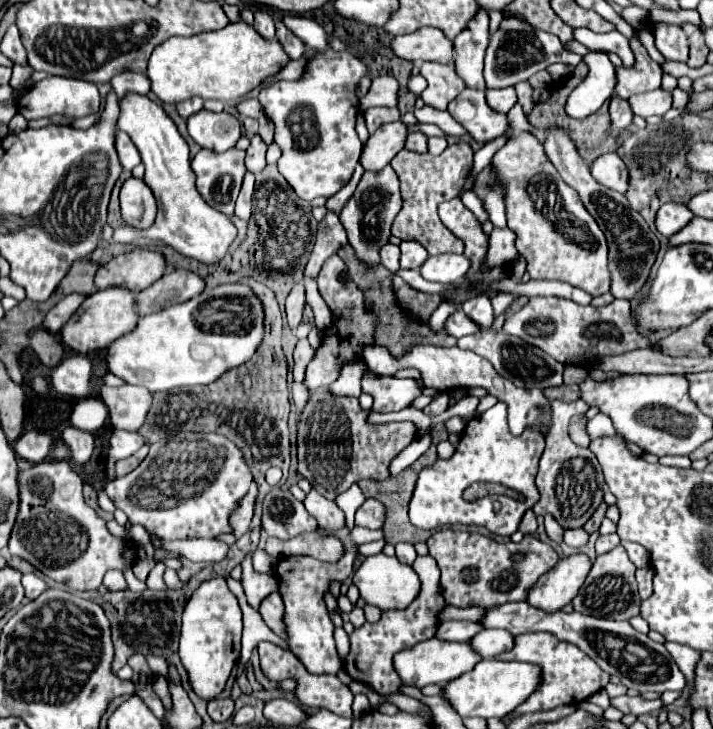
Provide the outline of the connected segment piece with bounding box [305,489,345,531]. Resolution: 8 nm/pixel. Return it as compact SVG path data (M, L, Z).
M311 489L311 493L307 495L305 507L317 519L321 529L337 531L337 529L345 527L345 515L341 513L341 509L337 509L337 505L333 501L327 501L315 489Z

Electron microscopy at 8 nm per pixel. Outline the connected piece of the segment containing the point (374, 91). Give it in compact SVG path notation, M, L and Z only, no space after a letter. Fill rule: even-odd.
M375 77L365 97L361 97L361 109L369 107L395 107L399 83L393 77Z

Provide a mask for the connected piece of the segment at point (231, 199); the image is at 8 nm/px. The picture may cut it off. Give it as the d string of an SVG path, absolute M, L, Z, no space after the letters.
M201 149L191 161L197 175L197 191L213 209L225 215L233 215L235 209L235 199L247 171L243 159L245 151L239 149L227 149L225 153Z

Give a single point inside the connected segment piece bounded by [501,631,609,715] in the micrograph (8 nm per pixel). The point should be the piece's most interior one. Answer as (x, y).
(569, 676)

